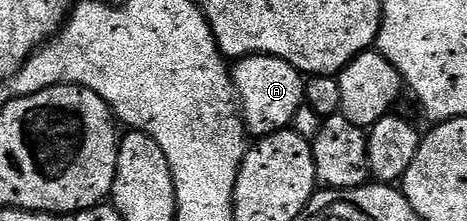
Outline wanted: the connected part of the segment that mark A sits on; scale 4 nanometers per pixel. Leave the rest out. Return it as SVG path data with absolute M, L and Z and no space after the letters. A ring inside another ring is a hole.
M243 56L233 65L232 75L238 89L240 115L251 137L270 136L293 125L296 110L303 107L306 98L306 80L297 68L275 56Z

